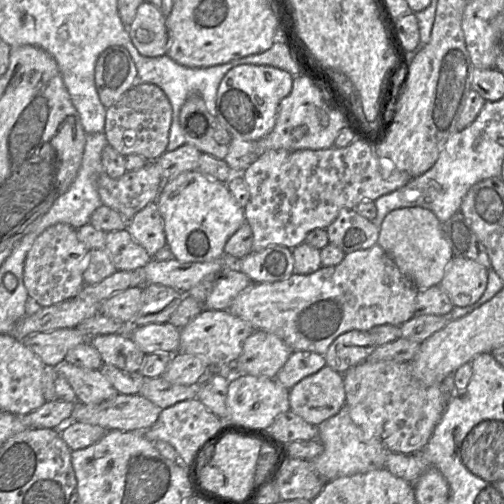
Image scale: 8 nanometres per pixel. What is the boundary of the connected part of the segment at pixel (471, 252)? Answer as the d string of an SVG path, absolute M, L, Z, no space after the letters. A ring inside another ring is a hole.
M461 211L443 223L443 231L454 257L473 260L487 270L492 268L484 245L479 241Z

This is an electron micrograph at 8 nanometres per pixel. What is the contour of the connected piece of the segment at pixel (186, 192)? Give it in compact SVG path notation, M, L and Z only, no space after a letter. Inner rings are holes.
M199 170L185 171L164 181L156 202L163 218L166 243L173 258L180 262L205 262L222 257L227 240L246 221L244 208L236 201L227 184L212 179Z

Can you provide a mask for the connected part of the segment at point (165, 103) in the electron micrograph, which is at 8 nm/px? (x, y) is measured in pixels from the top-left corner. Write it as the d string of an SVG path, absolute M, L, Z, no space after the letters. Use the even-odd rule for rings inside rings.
M136 82L106 111L104 133L107 143L126 156L138 154L156 160L166 150L172 122L172 106L161 88L151 83Z

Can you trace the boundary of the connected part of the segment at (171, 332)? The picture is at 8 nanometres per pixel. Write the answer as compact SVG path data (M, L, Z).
M168 322L133 327L129 337L145 354L164 352L174 355L180 351L180 328Z

